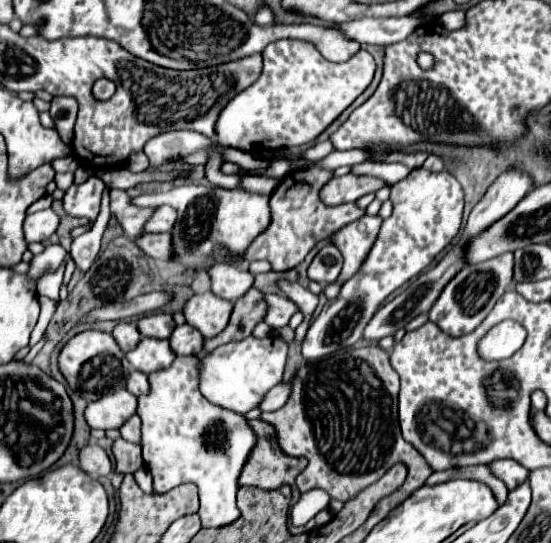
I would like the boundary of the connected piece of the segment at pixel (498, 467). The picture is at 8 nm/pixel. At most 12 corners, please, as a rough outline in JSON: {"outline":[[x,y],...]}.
{"outline":[[494,460],[488,468],[514,490],[528,470],[514,460]]}

